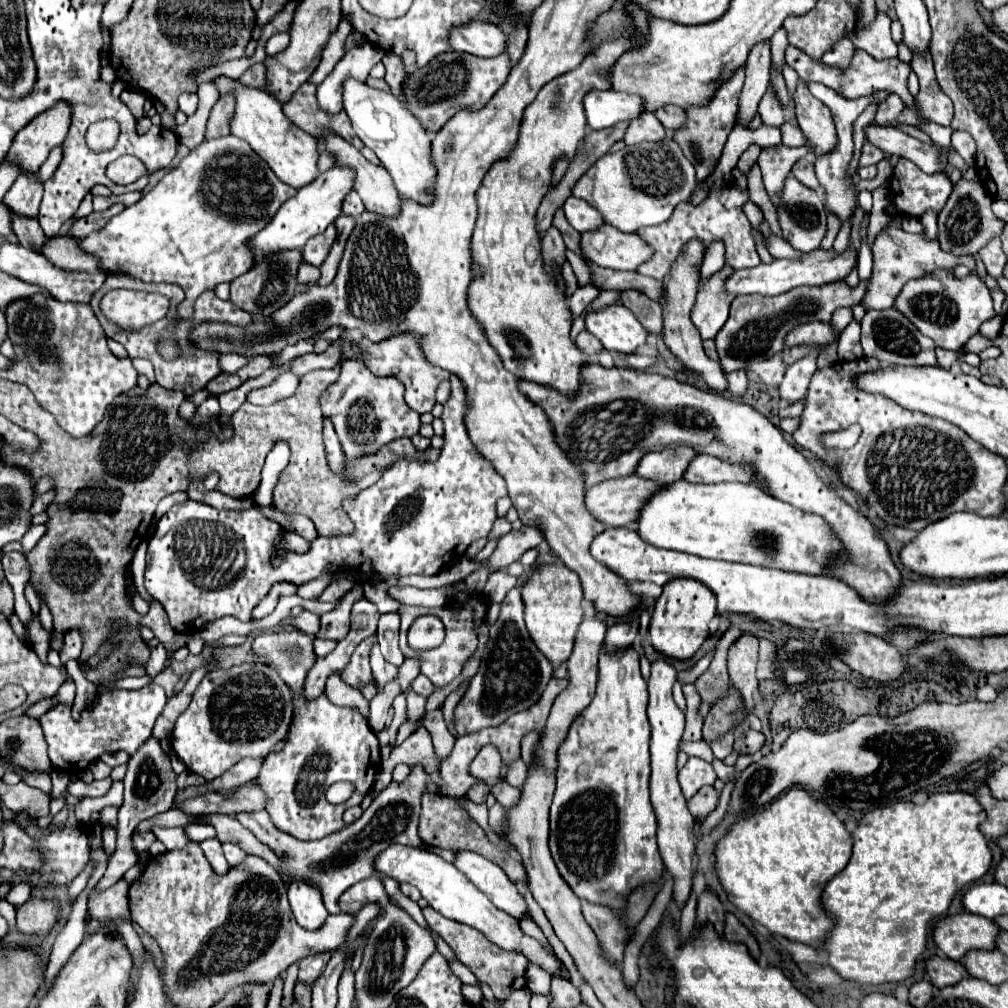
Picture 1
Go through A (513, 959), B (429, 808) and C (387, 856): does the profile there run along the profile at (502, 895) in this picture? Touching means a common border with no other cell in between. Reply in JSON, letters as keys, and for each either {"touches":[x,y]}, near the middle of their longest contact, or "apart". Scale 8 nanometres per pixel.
{"A":"apart","B":{"touches":[490,860]},"C":{"touches":[484,893]}}

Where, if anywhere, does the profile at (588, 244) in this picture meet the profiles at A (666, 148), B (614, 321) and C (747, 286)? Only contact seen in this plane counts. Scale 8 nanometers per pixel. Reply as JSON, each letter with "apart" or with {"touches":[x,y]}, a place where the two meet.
{"A":{"touches":[618,229]},"B":"apart","C":"apart"}

